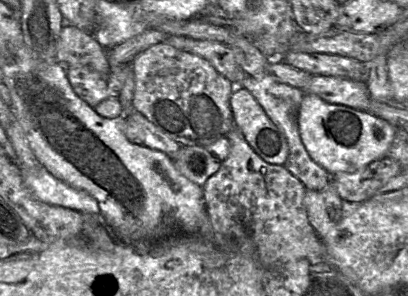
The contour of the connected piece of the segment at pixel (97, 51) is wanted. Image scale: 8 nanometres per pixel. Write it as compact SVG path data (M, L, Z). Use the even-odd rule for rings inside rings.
M65 23L60 33L57 48L57 62L62 64L72 89L76 95L92 108L108 97L120 97L122 88L129 76L131 63L126 66L113 67L108 60L108 49L104 48L93 34L84 32L79 28Z

